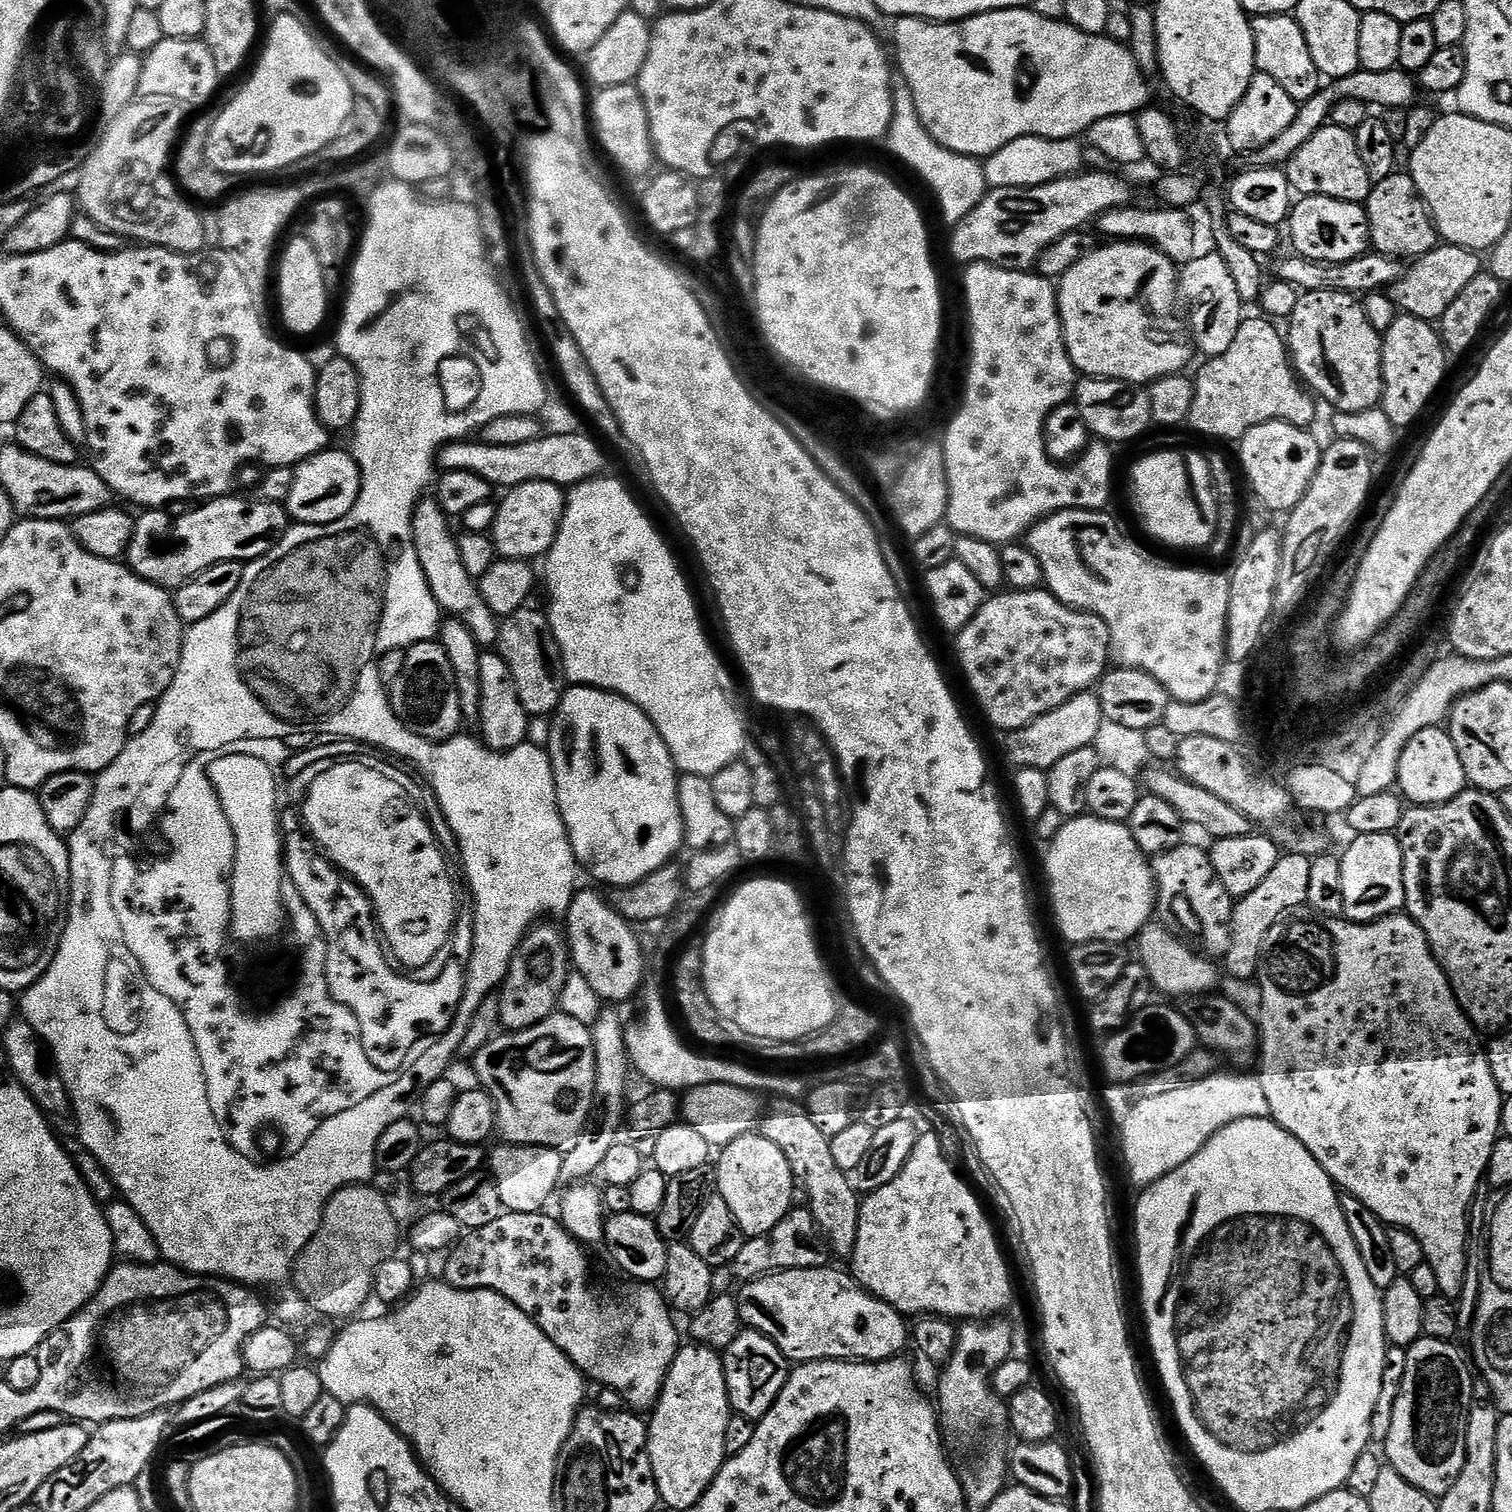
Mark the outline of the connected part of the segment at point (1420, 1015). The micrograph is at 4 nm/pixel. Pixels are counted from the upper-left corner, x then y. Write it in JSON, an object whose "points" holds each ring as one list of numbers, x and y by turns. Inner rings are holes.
{"points":[[1397,914,1397,915,1394,915,1394,916,1384,916,1384,917,1382,917,1382,918,1381,918,1381,920,1371,920,1371,922,1369,922,1369,923,1368,923,1368,924,1353,924,1353,923,1352,923,1352,924,1351,924,1351,925,1350,925,1350,926,1349,926,1349,927,1348,927,1348,928,1342,928,1342,926,1340,926,1340,930,1342,930,1342,932,1344,932,1344,934,1346,934,1346,936,1348,936,1348,974,1339,974,1339,967,1338,967,1338,965,1337,965,1337,964,1335,964,1335,963,1334,963,1334,962,1328,962,1328,964,1322,964,1322,963,1321,963,1321,962,1320,962,1320,961,1318,961,1318,960,1316,960,1316,952,1315,952,1315,950,1314,950,1314,949,1312,949,1312,948,1308,948,1308,949,1306,949,1306,950,1305,950,1305,952,1300,952,1300,953,1298,953,1298,954,1297,954,1297,956,1296,956,1296,947,1298,947,1298,946,1299,946,1299,944,1300,944,1300,942,1299,942,1299,940,1298,940,1298,939,1297,939,1297,938,1298,938,1298,936,1299,936,1299,934,1300,934,1300,931,1302,931,1302,930,1303,930,1303,928,1304,928,1304,924,1303,924,1303,922,1302,922,1302,921,1300,921,1300,920,1296,920,1296,921,1294,921,1294,922,1293,922,1293,924,1292,924,1292,929,1288,929,1288,928,1287,928,1287,926,1286,926,1286,925,1287,925,1287,923,1284,923,1284,922,1281,922,1281,923,1278,923,1278,924,1276,924,1276,925,1275,925,1275,926,1273,926,1273,928,1272,928,1272,929,1271,929,1271,930,1270,930,1270,934,1266,934,1266,942,1265,942,1265,943,1264,943,1264,945,1263,945,1263,946,1262,946,1262,954,1261,954,1261,955,1260,955,1260,971,1259,971,1259,973,1258,973,1258,976,1259,976,1259,980,1260,980,1260,979,1261,979,1261,980,1260,980,1260,1016,1259,1016,1259,1015,1258,1015,1258,1068,1259,1068,1259,1064,1260,1064,1260,1072,1258,1072,1258,1078,1259,1078,1259,1079,1260,1079,1260,1081,1261,1081,1261,1082,1262,1082,1262,1090,1266,1090,1266,1102,1270,1102,1270,1116,1271,1116,1271,1119,1273,1119,1273,1120,1275,1120,1275,1122,1276,1122,1276,1124,1277,1124,1277,1125,1278,1125,1278,1126,1282,1126,1282,1127,1283,1127,1283,1128,1285,1128,1285,1129,1286,1129,1286,1130,1287,1130,1287,1132,1288,1132,1288,1133,1290,1133,1290,1134,1291,1134,1291,1135,1292,1135,1292,1136,1293,1136,1293,1137,1294,1137,1294,1138,1298,1138,1298,1142,1302,1142,1302,1146,1306,1146,1306,1150,1310,1150,1310,1154,1314,1154,1314,1158,1315,1158,1315,1159,1316,1159,1316,1161,1318,1161,1318,1163,1320,1163,1320,1165,1322,1165,1322,1167,1323,1167,1323,1168,1324,1168,1324,1169,1325,1169,1325,1170,1326,1170,1326,1174,1327,1174,1327,1175,1328,1175,1328,1177,1330,1177,1330,1179,1332,1179,1332,1182,1333,1182,1333,1184,1335,1184,1335,1185,1336,1185,1336,1187,1337,1187,1337,1189,1340,1189,1340,1190,1343,1190,1343,1191,1346,1191,1346,1192,1349,1192,1349,1194,1351,1194,1351,1196,1353,1196,1353,1197,1354,1197,1354,1198,1358,1198,1358,1202,1366,1202,1366,1206,1370,1206,1370,1210,1374,1210,1374,1214,1378,1214,1378,1218,1379,1218,1379,1219,1380,1219,1380,1221,1381,1221,1381,1222,1383,1222,1383,1224,1385,1224,1385,1226,1391,1226,1391,1227,1394,1227,1394,1228,1405,1228,1405,1229,1406,1229,1406,1230,1410,1230,1410,1234,1414,1234,1414,1238,1418,1238,1418,1242,1422,1242,1422,1250,1423,1250,1423,1251,1424,1251,1424,1259,1425,1259,1425,1261,1426,1261,1426,1263,1427,1263,1427,1264,1429,1264,1429,1265,1430,1265,1430,1266,1434,1266,1434,1274,1438,1274,1438,1286,1439,1286,1439,1287,1440,1287,1440,1295,1442,1295,1442,1296,1445,1296,1445,1298,1446,1298,1446,1299,1448,1299,1448,1300,1451,1300,1451,1301,1453,1301,1453,1302,1456,1302,1456,1301,1459,1301,1459,1298,1460,1298,1460,1295,1461,1295,1461,1294,1462,1294,1462,1290,1463,1290,1463,1289,1464,1289,1464,1286,1465,1286,1465,1283,1466,1283,1466,1281,1467,1281,1467,1280,1468,1280,1468,1279,1469,1279,1469,1276,1468,1276,1468,1207,1470,1207,1470,1206,1471,1206,1471,1204,1472,1204,1472,1199,1474,1199,1474,1198,1475,1198,1475,1196,1476,1196,1476,1191,1478,1191,1478,1190,1479,1190,1479,1188,1480,1188,1480,1184,1481,1184,1481,1188,1482,1188,1482,1181,1483,1181,1483,1180,1484,1180,1484,1179,1485,1179,1485,1176,1486,1176,1486,1173,1487,1173,1487,1171,1488,1171,1488,1163,1489,1163,1489,1162,1490,1162,1490,1154,1491,1154,1491,1153,1492,1153,1492,1151,1493,1151,1493,1150,1494,1150,1494,1146,1495,1146,1495,1145,1496,1145,1496,1141,1497,1141,1497,1139,1498,1139,1498,1137,1499,1137,1499,1136,1500,1136,1500,1135,1501,1135,1501,1130,1500,1130,1500,1105,1501,1105,1501,1103,1502,1103,1502,1093,1501,1093,1501,1091,1500,1091,1500,1087,1499,1087,1499,1086,1498,1086,1498,1082,1497,1082,1497,1081,1496,1081,1496,1079,1495,1079,1495,1078,1494,1078,1494,1074,1493,1074,1493,1073,1492,1073,1492,1071,1491,1071,1491,1070,1490,1070,1490,1062,1489,1062,1489,1061,1488,1061,1488,1053,1487,1053,1487,1051,1485,1051,1485,1049,1484,1049,1484,1048,1483,1048,1483,1047,1482,1047,1482,1044,1481,1044,1481,1048,1480,1048,1480,1040,1479,1040,1479,1038,1478,1038,1478,1037,1476,1037,1476,1036,1479,1036,1479,1035,1478,1035,1478,1032,1477,1032,1477,1029,1475,1029,1475,1028,1473,1028,1473,1027,1472,1027,1472,1024,1471,1024,1471,1022,1469,1022,1469,1020,1468,1020,1468,1018,1467,1018,1467,1016,1465,1016,1465,1014,1464,1014,1464,1012,1463,1012,1463,1010,1461,1010,1461,1009,1460,1009,1460,1004,1459,1004,1459,1003,1458,1003,1458,1002,1457,1002,1457,1001,1456,1001,1456,996,1455,996,1455,995,1454,995,1454,994,1453,994,1453,992,1452,992,1452,987,1451,987,1451,986,1450,986,1450,982,1449,982,1449,981,1448,981,1448,979,1447,979,1447,978,1446,978,1446,974,1445,974,1445,973,1444,973,1444,971,1443,971,1443,970,1442,970,1442,966,1441,966,1441,965,1440,965,1440,963,1439,963,1439,962,1438,962,1438,961,1437,961,1437,960,1436,960,1436,956,1435,956,1435,955,1434,955,1434,954,1433,954,1433,952,1432,952,1432,948,1431,948,1431,947,1430,947,1430,945,1429,945,1429,944,1428,944,1428,939,1427,939,1427,938,1426,938,1426,934,1425,934,1425,933,1424,933,1424,931,1422,931,1422,930,1421,930,1421,929,1420,929,1420,928,1419,928,1419,926,1417,926,1417,924,1415,924,1415,922,1413,922,1413,921,1412,921,1412,918,1411,918,1411,916,1409,916,1409,915,1407,915,1407,914]]}

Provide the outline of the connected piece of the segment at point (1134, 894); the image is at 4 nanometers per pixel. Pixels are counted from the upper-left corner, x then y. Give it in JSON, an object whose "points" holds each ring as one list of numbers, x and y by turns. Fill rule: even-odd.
{"points":[[1085,814,1075,818,1065,819,1062,830,1058,830,1056,837,1047,845,1048,857,1044,860,1044,872,1048,875,1048,896,1052,899,1052,916,1056,919,1056,928,1068,939,1069,945,1085,944,1086,942,1114,942,1127,945,1135,941,1147,924,1153,919,1152,911,1157,911,1158,897,1156,895,1156,878,1152,875,1152,865,1149,857,1141,852,1134,842,1127,823,1114,820,1100,820,1097,816]]}

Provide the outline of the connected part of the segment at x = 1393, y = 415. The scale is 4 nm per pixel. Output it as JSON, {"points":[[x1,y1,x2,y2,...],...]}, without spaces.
{"points":[[1407,314,1397,315,1390,330,1383,333,1382,343,1382,407,1386,418,1390,418,1393,429,1408,428,1423,414,1424,407,1439,390,1450,356,1444,347,1444,341,1440,339,1439,331,1429,321]]}

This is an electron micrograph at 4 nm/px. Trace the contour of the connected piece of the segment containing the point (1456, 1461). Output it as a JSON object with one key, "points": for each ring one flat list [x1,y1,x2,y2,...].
{"points":[[1421,1338,1407,1349,1406,1374,1394,1402,1394,1422,1390,1422,1390,1434,1382,1444,1385,1452,1383,1455,1386,1460,1388,1455,1387,1463,1391,1468,1398,1470,1398,1474,1402,1474,1406,1482,1418,1486,1418,1490,1433,1498,1446,1495,1450,1486,1454,1486,1458,1474,1462,1474,1462,1466,1466,1462,1466,1422,1468,1408,1472,1405,1474,1376,1469,1361,1466,1356,1464,1361,1463,1354,1456,1346,1446,1340]]}

